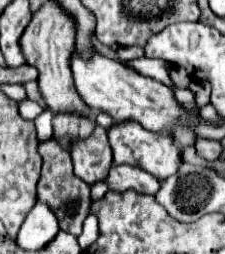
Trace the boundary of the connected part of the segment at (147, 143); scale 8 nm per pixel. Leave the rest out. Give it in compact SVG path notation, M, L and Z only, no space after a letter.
M125 121L125 123L115 123L109 129L109 145L113 149L113 161L115 163L127 163L135 165L151 175L155 175L159 181L165 181L167 177L175 175L179 171L179 165L183 163L181 159L181 147L175 145L175 141L169 135L159 135L159 133L147 133L147 129L141 129L139 123L135 121Z

